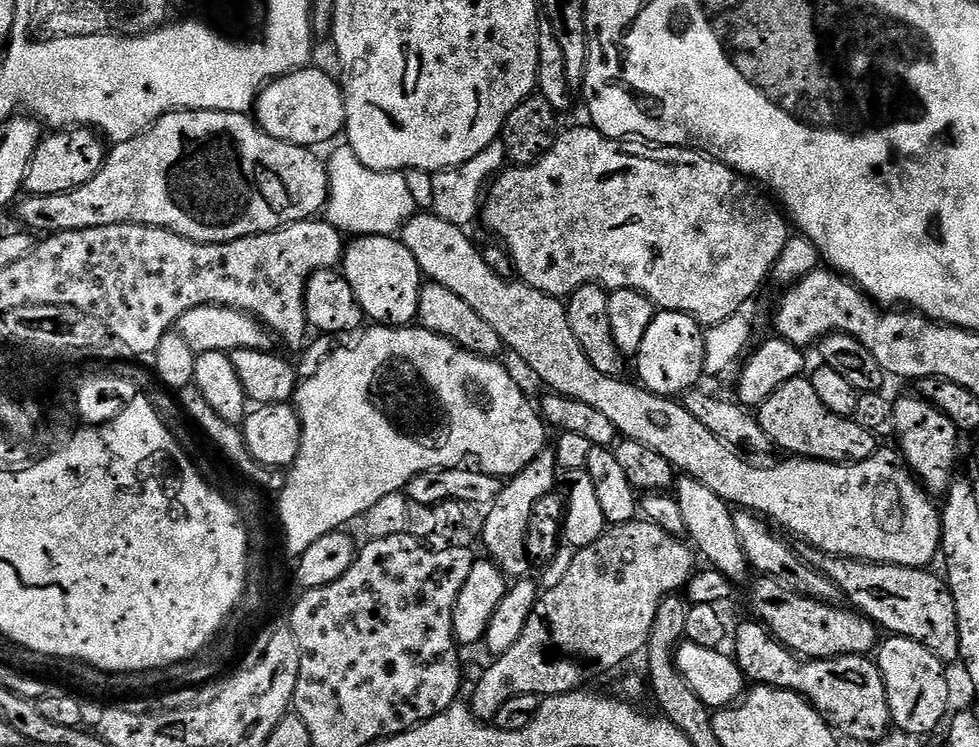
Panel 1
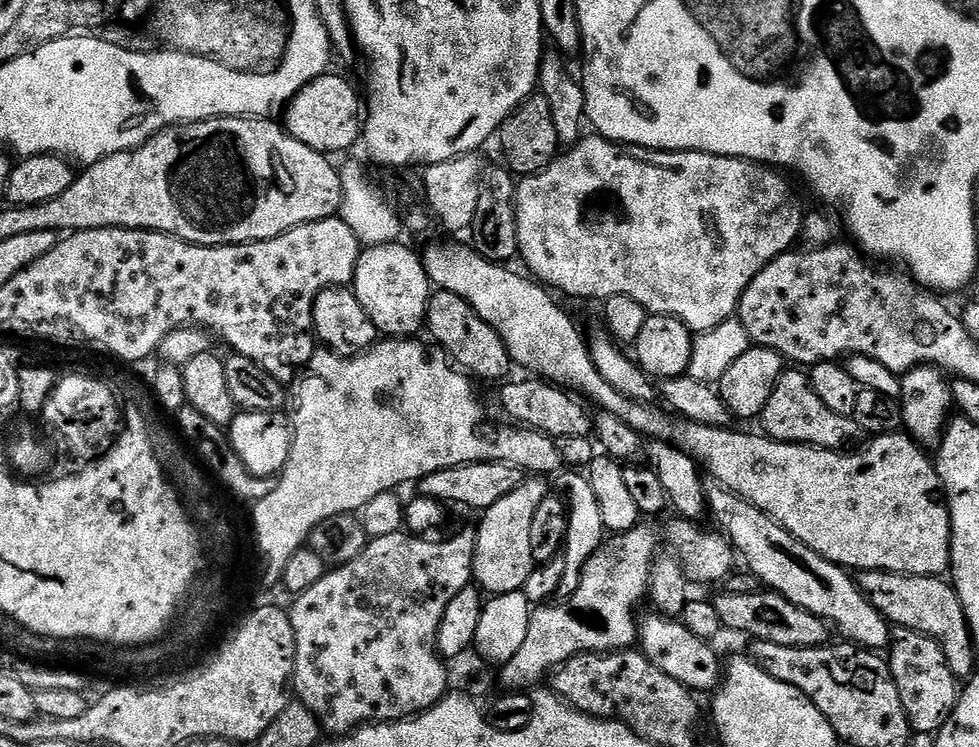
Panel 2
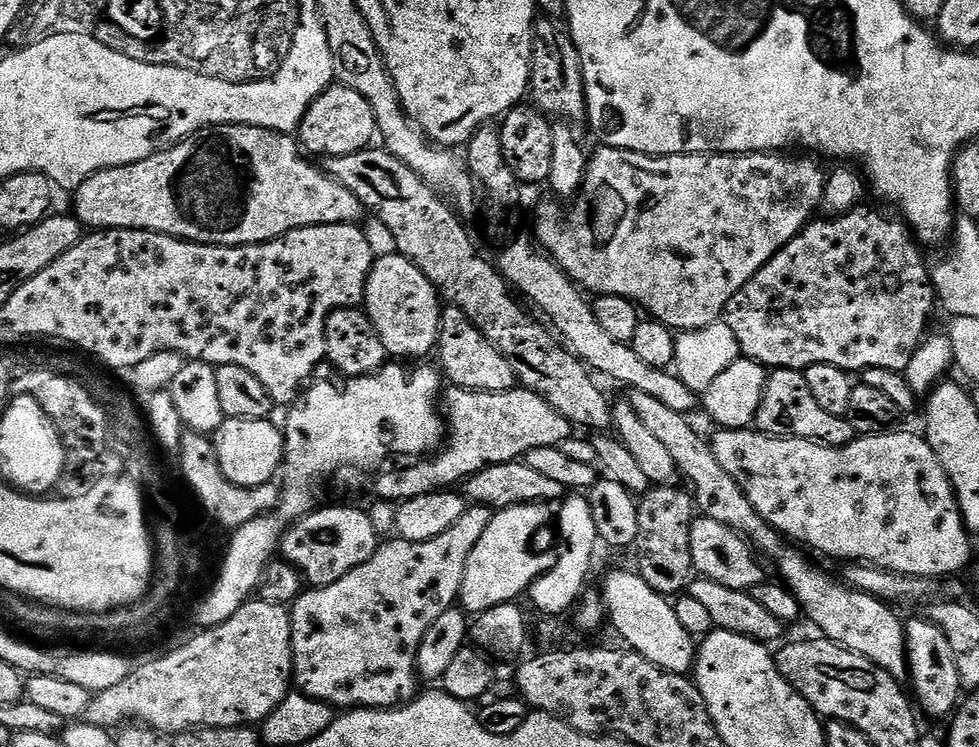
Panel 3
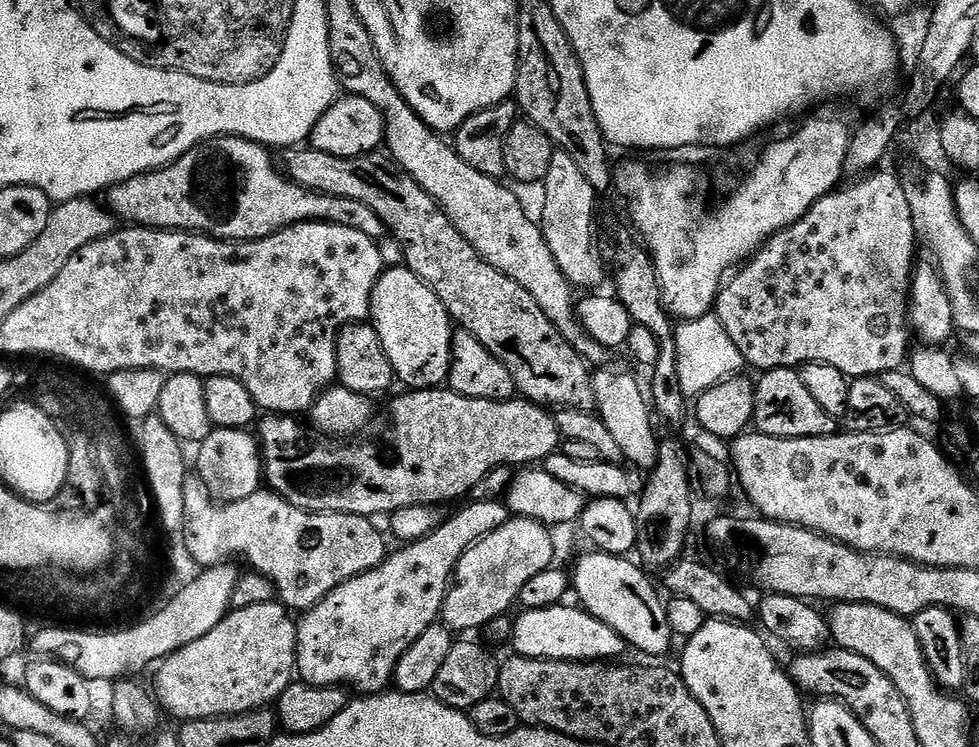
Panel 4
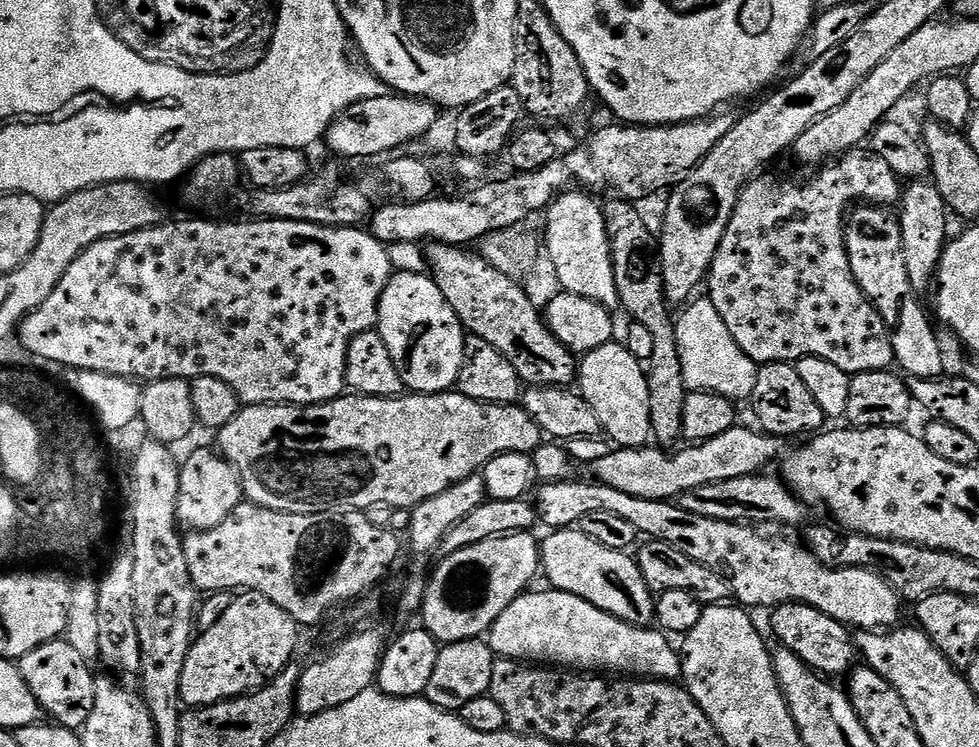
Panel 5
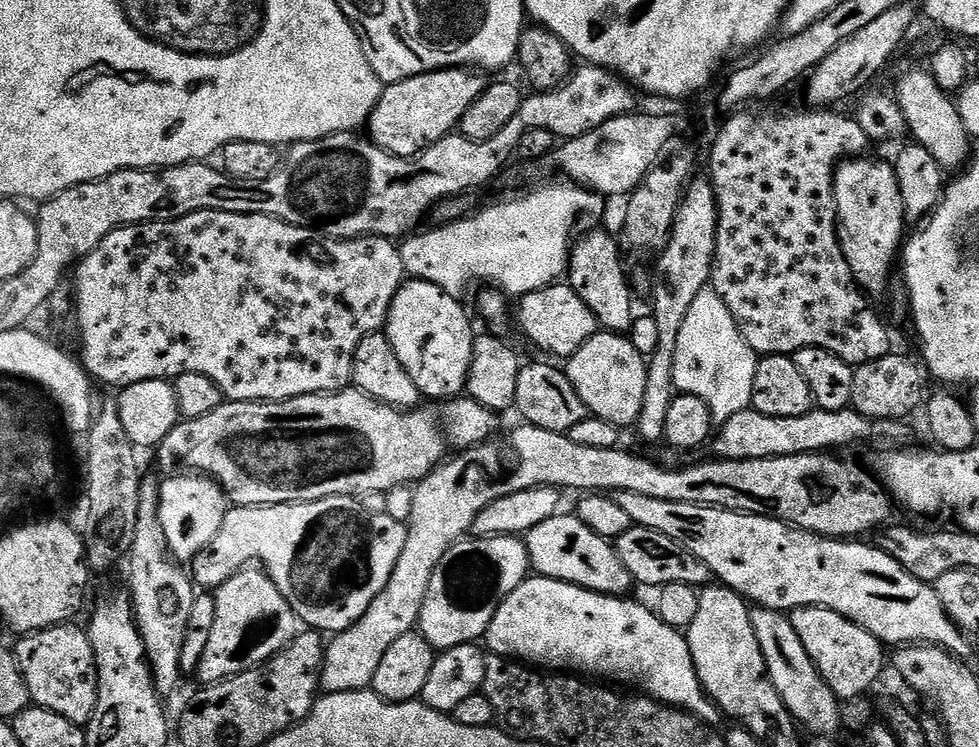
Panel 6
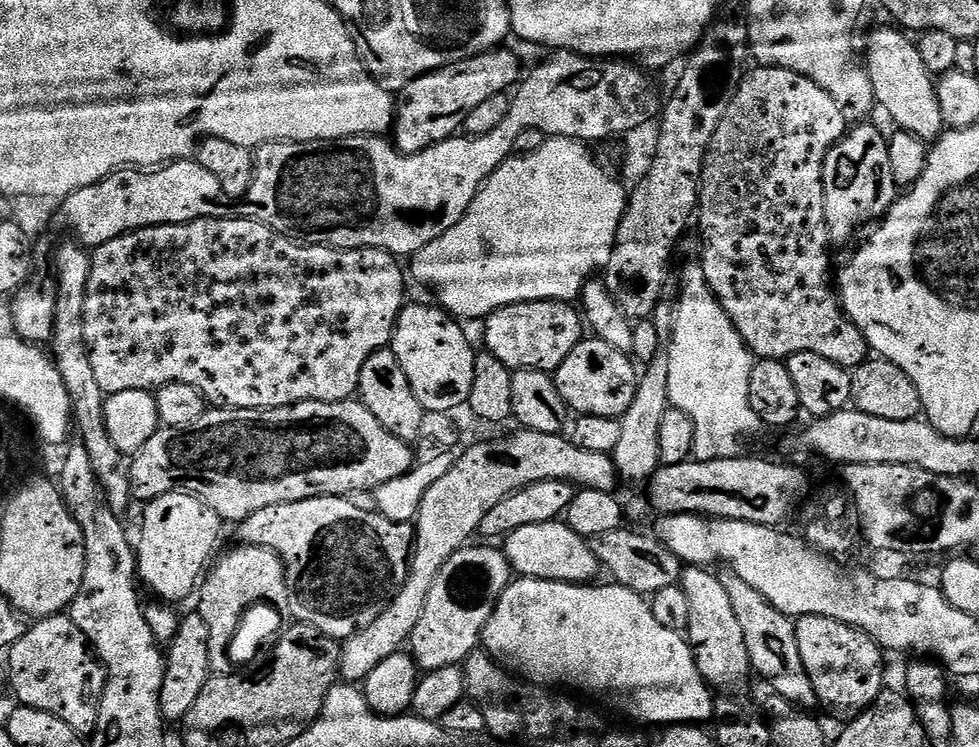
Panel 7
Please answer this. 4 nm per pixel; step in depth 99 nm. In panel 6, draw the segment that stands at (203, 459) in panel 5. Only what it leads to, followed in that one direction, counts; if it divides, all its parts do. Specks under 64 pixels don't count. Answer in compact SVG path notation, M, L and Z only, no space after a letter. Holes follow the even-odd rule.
M181 474L163 482L159 487L162 534L166 534L169 553L177 561L190 562L220 533L224 517L230 511L229 501L219 484L198 474Z

